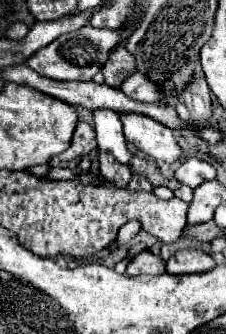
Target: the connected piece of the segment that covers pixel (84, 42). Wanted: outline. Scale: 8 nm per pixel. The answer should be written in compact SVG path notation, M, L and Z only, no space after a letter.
M83 26L81 30L73 34L65 34L57 38L57 42L51 42L49 46L37 50L37 54L33 54L27 60L27 66L31 66L35 72L51 80L91 80L105 64L109 52L121 40L125 40L127 34L129 32L119 34L119 30L97 30L93 26Z

